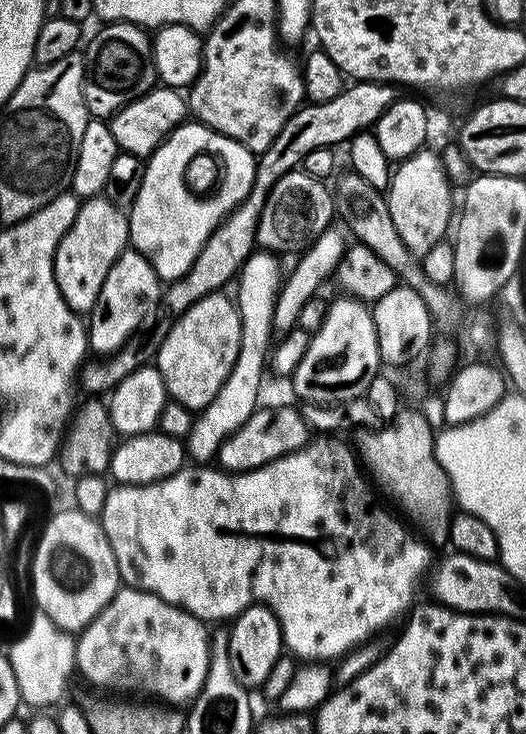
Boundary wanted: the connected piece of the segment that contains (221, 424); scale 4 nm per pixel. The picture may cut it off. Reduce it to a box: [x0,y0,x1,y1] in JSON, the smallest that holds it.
[186,250,282,466]

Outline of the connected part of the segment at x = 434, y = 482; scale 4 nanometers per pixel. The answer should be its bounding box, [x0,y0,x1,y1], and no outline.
[351,410,454,545]

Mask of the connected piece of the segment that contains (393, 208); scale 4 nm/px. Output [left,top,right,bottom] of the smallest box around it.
[386,150,454,258]

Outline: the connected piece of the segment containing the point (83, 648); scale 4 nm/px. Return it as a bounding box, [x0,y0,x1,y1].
[75,587,212,706]

